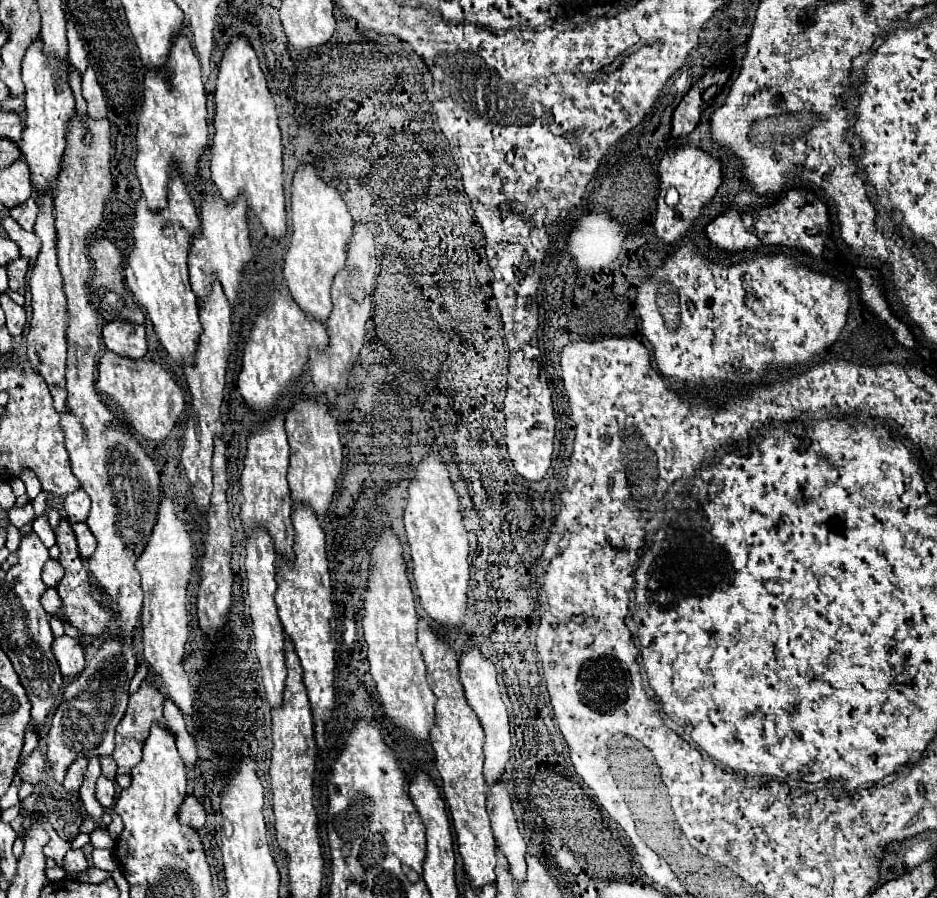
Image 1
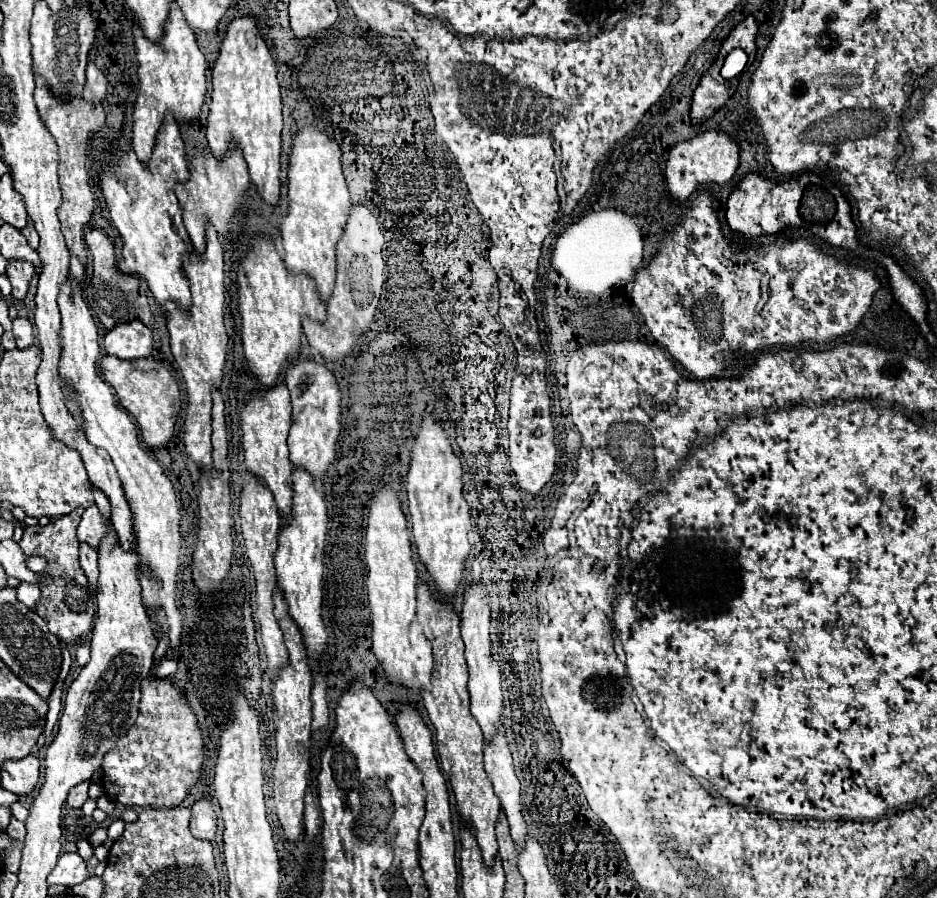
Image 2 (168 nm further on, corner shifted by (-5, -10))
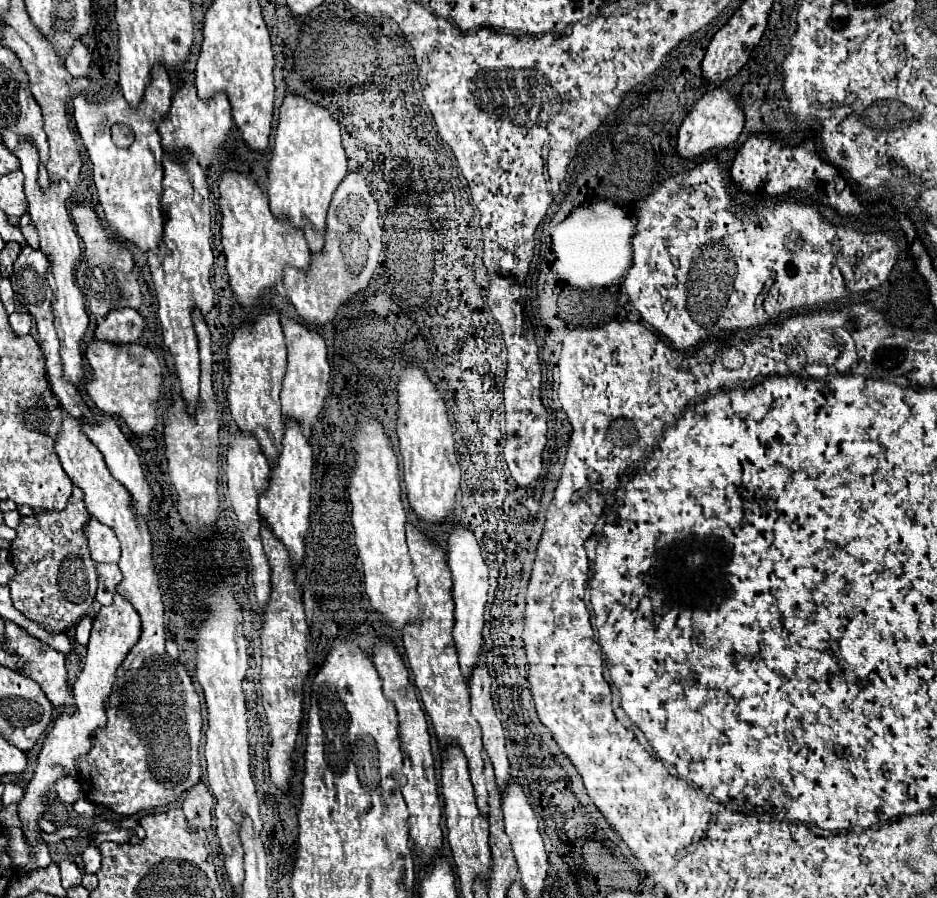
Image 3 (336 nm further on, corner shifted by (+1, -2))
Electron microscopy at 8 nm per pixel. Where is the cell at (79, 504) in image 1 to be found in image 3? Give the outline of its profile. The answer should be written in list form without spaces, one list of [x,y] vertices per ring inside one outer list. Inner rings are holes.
[[[90,517],[86,535],[88,535],[88,545],[90,545],[90,555],[96,563],[118,563],[120,547],[110,527],[104,527],[100,525],[98,519]]]

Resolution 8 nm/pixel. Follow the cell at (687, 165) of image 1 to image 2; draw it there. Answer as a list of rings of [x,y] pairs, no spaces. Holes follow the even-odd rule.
[[[704,131],[698,137],[678,143],[670,149],[666,163],[666,181],[674,203],[686,203],[702,185],[724,185],[738,169],[738,145],[720,131]]]

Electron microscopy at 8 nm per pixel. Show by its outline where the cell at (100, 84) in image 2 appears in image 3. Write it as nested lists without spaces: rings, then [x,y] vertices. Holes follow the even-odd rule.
[[[74,41],[72,49],[64,57],[64,65],[76,77],[88,75],[88,69],[90,69],[90,53],[88,53],[88,49],[80,41]]]

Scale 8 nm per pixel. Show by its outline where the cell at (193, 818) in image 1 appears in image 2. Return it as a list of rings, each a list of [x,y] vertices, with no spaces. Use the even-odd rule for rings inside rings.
[[[198,799],[192,805],[190,831],[196,835],[196,839],[214,841],[214,835],[216,835],[216,813],[214,813],[214,805],[210,801]]]

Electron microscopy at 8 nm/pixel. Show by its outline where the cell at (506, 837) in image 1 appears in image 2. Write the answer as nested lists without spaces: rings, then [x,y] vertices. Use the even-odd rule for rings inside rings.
[[[496,735],[496,739],[484,747],[484,767],[494,785],[494,793],[502,805],[502,811],[506,813],[506,819],[510,823],[510,835],[516,847],[522,851],[526,843],[526,823],[520,805],[520,783],[516,779],[512,755],[504,735]]]

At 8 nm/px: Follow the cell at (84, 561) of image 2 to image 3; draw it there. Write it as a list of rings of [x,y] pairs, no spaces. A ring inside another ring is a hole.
[[[98,563],[96,565],[100,575],[98,575],[98,593],[96,593],[96,601],[100,605],[112,605],[112,597],[116,593],[118,583],[122,581],[122,571],[116,563],[108,565],[108,563]]]

